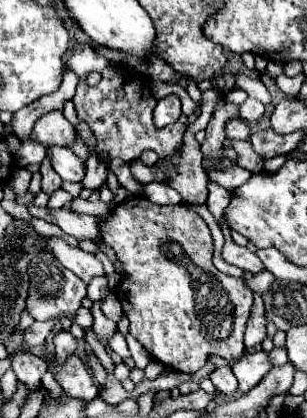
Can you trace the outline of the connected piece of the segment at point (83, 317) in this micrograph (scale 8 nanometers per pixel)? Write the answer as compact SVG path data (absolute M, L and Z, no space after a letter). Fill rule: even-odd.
M80 307L80 309L78 309L78 315L72 319L72 323L78 323L82 329L90 329L90 327L92 327L92 323L94 323L90 309Z

